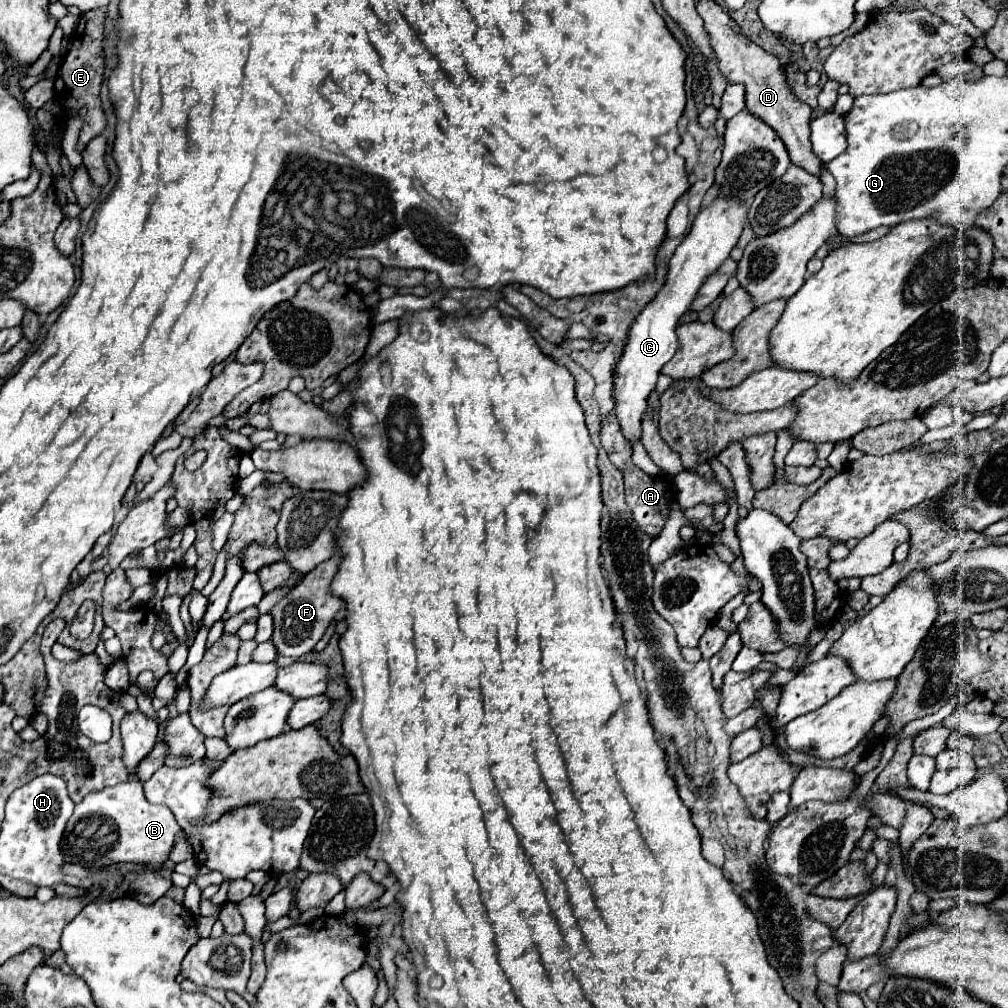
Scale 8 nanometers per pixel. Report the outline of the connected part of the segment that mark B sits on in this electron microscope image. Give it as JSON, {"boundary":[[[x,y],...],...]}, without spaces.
{"boundary":[[[127,780],[119,786],[91,792],[81,804],[75,806],[75,812],[63,834],[61,850],[67,862],[79,864],[89,872],[121,862],[155,868],[165,864],[177,842],[177,836],[181,836],[181,828],[171,810],[167,806],[155,806],[147,802],[141,782]]]}

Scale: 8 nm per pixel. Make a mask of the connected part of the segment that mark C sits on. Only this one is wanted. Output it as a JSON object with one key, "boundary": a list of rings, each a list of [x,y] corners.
{"boundary":[[[715,198],[705,210],[701,210],[693,220],[691,232],[677,246],[669,262],[665,284],[659,288],[655,298],[643,308],[639,318],[635,318],[633,326],[629,328],[625,352],[619,362],[615,380],[615,400],[617,400],[615,414],[627,440],[641,436],[641,418],[643,412],[647,410],[647,396],[657,384],[661,366],[669,358],[673,358],[677,350],[675,328],[679,324],[679,318],[691,308],[691,302],[693,298],[697,298],[697,292],[703,286],[705,278],[709,278],[715,270],[719,270],[719,266],[729,258],[729,252],[735,248],[741,236],[745,218],[747,218],[745,206],[737,200]]]}

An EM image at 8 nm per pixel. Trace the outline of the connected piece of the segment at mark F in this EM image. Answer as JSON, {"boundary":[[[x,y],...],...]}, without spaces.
{"boundary":[[[335,554],[335,558],[329,558],[327,562],[321,562],[315,570],[311,570],[309,574],[305,574],[295,588],[291,590],[291,594],[287,594],[273,610],[273,620],[275,620],[275,630],[273,630],[273,644],[277,646],[277,652],[281,656],[291,656],[291,658],[301,658],[303,654],[311,652],[315,648],[315,644],[323,638],[327,626],[333,622],[335,614],[343,608],[343,600],[333,596],[329,592],[331,582],[339,570],[339,562],[341,562],[343,554]]]}

